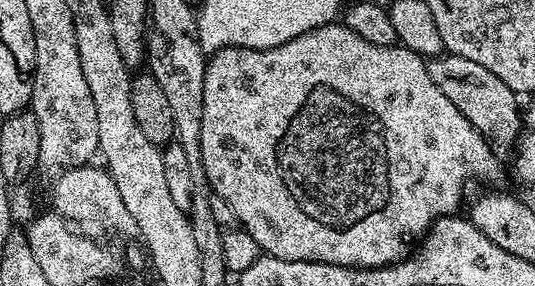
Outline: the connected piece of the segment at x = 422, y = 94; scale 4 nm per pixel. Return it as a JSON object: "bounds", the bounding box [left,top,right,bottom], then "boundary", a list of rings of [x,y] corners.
{"bounds":[200,23,498,269],"boundary":[[[331,23],[321,25],[304,35],[296,35],[296,39],[288,39],[280,47],[271,49],[245,49],[239,45],[229,45],[223,49],[217,49],[215,53],[209,54],[206,70],[204,71],[204,99],[202,100],[202,122],[200,123],[200,155],[204,163],[206,180],[213,192],[217,196],[223,197],[226,206],[234,213],[237,224],[256,242],[259,250],[263,254],[288,259],[289,261],[319,261],[329,265],[343,265],[344,267],[357,267],[359,269],[376,269],[379,265],[395,265],[403,257],[409,257],[416,243],[421,242],[430,231],[430,226],[440,217],[449,217],[459,212],[458,204],[462,201],[462,192],[466,189],[466,181],[473,177],[483,177],[486,181],[494,181],[498,177],[498,161],[494,158],[491,142],[478,132],[477,127],[458,110],[456,103],[432,83],[432,75],[428,75],[426,70],[427,58],[420,54],[412,52],[410,49],[403,48],[402,45],[395,43],[393,45],[377,45],[368,43],[368,39],[360,39],[356,31],[352,31],[344,23]]]}

